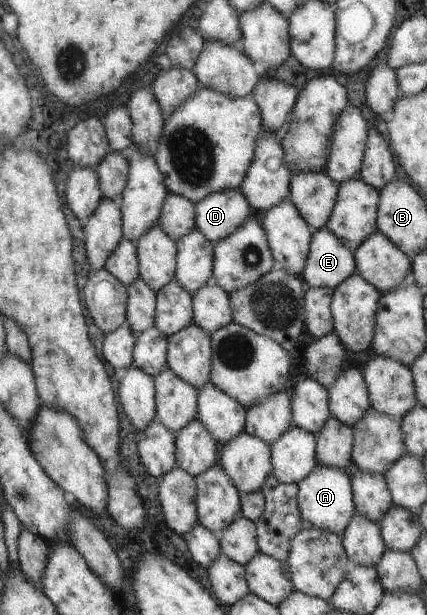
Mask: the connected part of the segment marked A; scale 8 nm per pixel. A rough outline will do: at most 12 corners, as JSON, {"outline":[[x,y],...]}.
{"outline":[[314,465],[296,484],[302,524],[340,537],[356,514],[345,472]]}

